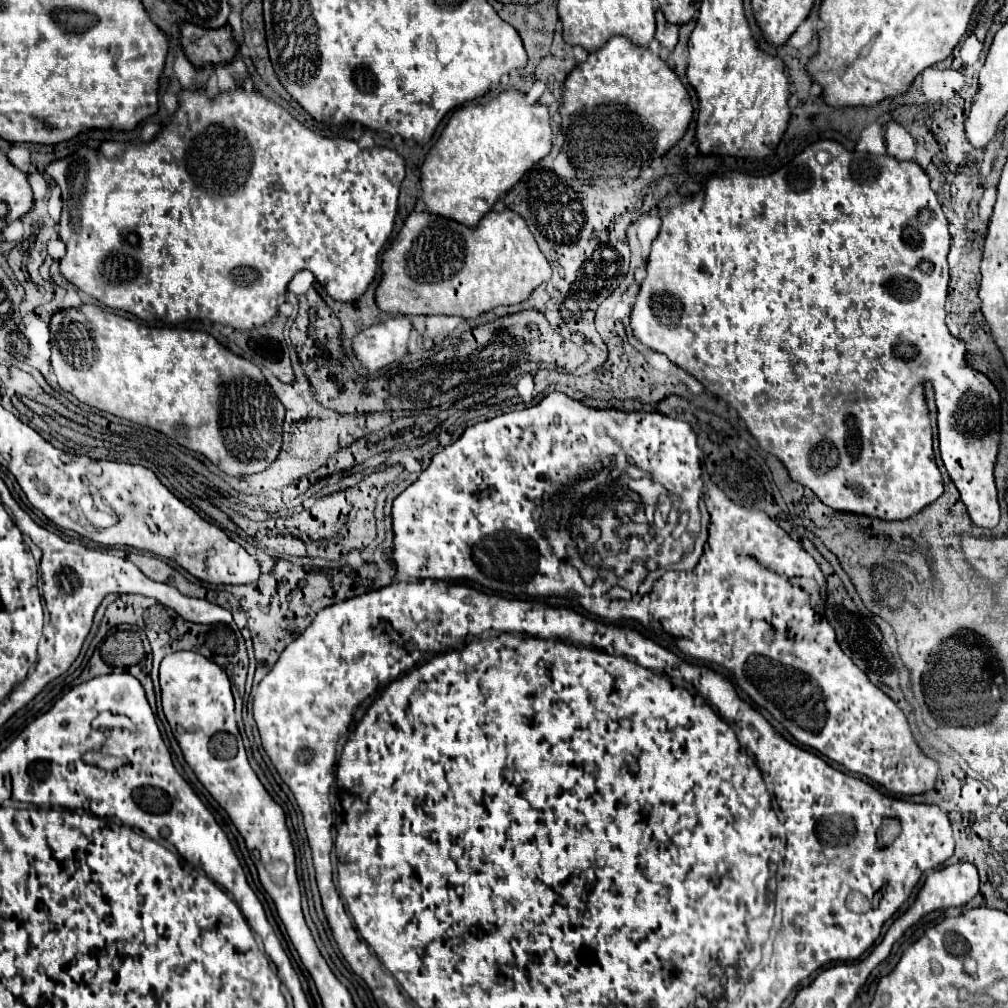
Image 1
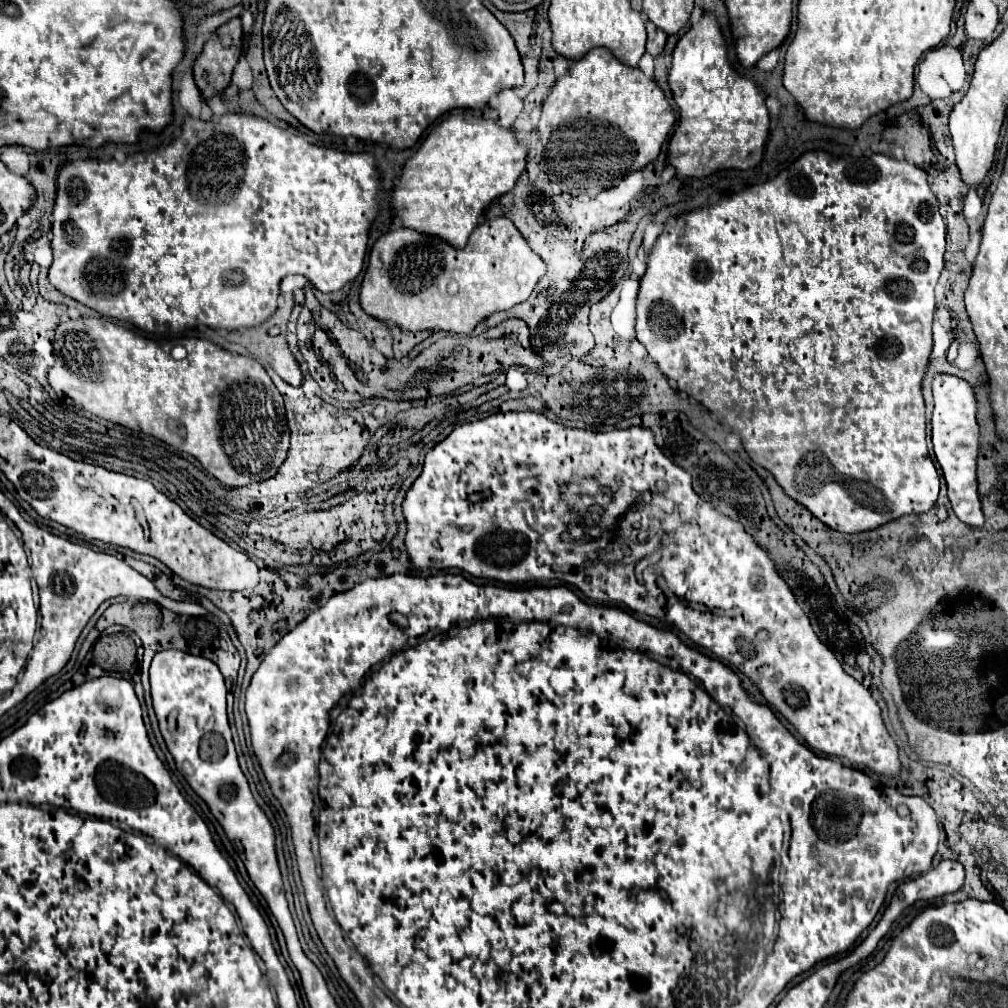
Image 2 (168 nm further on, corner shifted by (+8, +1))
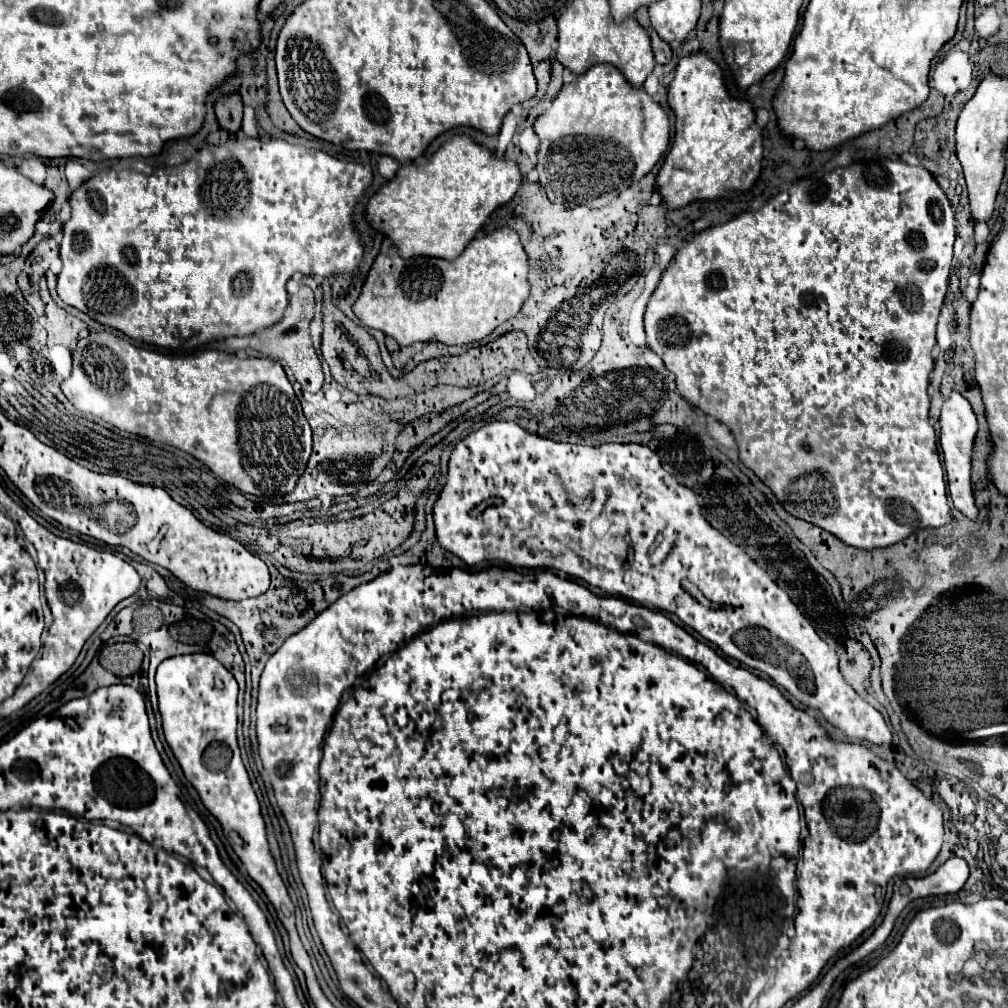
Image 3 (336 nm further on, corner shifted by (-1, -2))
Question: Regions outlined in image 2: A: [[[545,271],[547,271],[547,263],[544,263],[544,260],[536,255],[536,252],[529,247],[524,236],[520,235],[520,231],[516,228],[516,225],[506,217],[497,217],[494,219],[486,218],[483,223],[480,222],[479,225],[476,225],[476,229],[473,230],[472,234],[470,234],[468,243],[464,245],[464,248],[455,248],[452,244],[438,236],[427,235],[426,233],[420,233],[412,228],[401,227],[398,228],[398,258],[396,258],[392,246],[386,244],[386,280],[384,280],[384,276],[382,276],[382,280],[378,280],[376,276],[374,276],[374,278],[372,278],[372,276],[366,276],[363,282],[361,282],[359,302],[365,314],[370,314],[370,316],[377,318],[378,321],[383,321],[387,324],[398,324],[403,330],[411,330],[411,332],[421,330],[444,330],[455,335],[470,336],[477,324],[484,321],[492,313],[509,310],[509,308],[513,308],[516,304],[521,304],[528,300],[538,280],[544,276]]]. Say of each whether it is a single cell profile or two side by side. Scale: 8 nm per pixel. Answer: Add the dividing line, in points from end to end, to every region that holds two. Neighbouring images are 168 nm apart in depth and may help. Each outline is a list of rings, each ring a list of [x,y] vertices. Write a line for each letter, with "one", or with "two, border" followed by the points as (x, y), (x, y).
A: one

